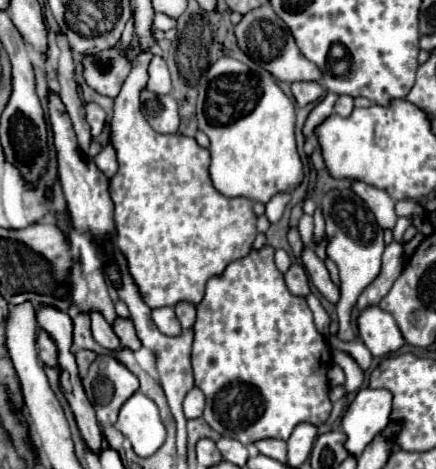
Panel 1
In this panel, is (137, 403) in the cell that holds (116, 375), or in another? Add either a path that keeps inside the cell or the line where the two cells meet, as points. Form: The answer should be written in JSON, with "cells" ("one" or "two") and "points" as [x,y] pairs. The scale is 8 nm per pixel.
{"cells":"two","points":[[115,424],[123,403],[139,390]]}

